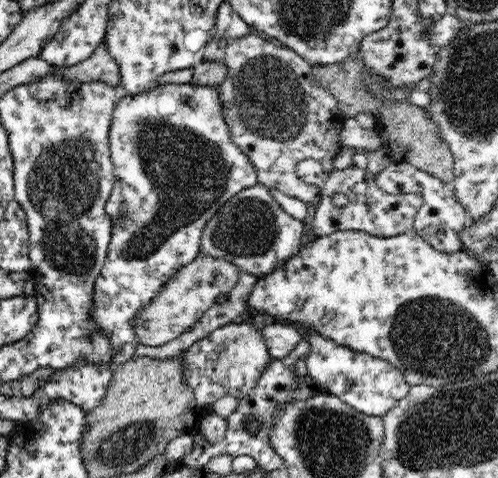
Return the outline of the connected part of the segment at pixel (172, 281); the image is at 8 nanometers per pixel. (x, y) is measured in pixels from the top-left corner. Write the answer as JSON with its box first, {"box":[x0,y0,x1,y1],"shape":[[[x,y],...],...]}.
{"box":[131,256,240,347],"shape":[[[198,256],[182,265],[163,282],[161,291],[131,320],[139,343],[158,347],[178,338],[204,316],[220,295],[231,292],[238,282],[239,274],[240,270],[235,264],[214,257]]]}

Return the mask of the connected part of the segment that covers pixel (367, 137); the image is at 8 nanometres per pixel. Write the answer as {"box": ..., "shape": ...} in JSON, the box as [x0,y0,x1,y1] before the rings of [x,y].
{"box":[339,118,385,152],"shape":[[[346,118],[342,125],[339,141],[342,147],[351,150],[364,149],[364,151],[375,152],[383,148],[385,142],[377,129],[366,129],[354,118]]]}

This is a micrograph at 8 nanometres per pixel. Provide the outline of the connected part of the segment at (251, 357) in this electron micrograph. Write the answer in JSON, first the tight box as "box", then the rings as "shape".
{"box":[182,323,273,407],"shape":[[[228,323],[198,342],[193,342],[187,349],[182,356],[184,381],[192,389],[195,401],[200,405],[210,407],[212,402],[228,394],[241,399],[256,386],[262,372],[272,362],[273,358],[269,353],[261,330],[255,329],[250,323]]]}

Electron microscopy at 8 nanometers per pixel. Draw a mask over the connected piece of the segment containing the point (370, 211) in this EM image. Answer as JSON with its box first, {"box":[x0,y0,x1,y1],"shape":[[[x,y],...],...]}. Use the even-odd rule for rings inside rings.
{"box":[295,159,423,238],"shape":[[[316,159],[301,160],[296,167],[295,172],[304,182],[320,187],[318,194],[318,205],[315,208],[313,235],[315,238],[326,236],[338,230],[360,229],[370,233],[372,236],[391,237],[398,236],[408,231],[414,231],[413,224],[418,209],[423,205],[423,198],[418,194],[390,194],[380,190],[374,181],[374,175],[368,169],[360,169],[356,165],[346,169],[334,169],[332,172],[324,172],[322,164]],[[338,194],[341,197],[339,206],[334,205],[332,196]]]}

